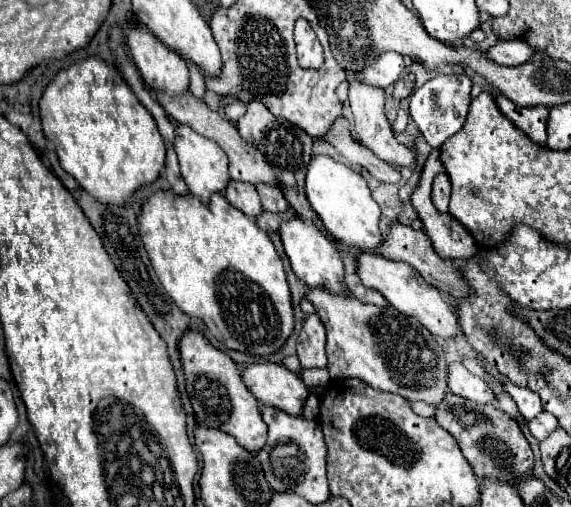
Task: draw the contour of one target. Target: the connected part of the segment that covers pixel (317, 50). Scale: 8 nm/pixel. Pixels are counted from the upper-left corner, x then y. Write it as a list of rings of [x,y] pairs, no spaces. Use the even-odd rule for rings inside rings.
[[[300,19],[294,27],[294,41],[296,41],[298,63],[304,69],[320,69],[322,63],[324,63],[322,45],[304,19]]]

